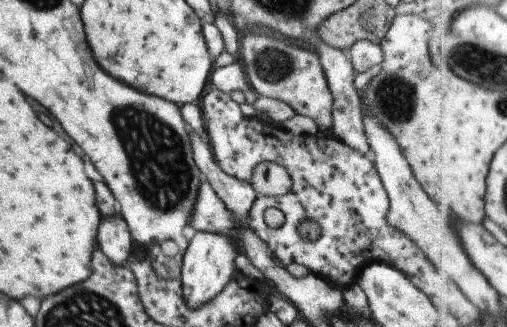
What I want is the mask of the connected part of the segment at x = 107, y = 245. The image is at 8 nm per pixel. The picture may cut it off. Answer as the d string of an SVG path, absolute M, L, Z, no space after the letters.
M118 210L111 216L101 218L97 228L97 244L113 264L125 263L132 247L132 238Z

